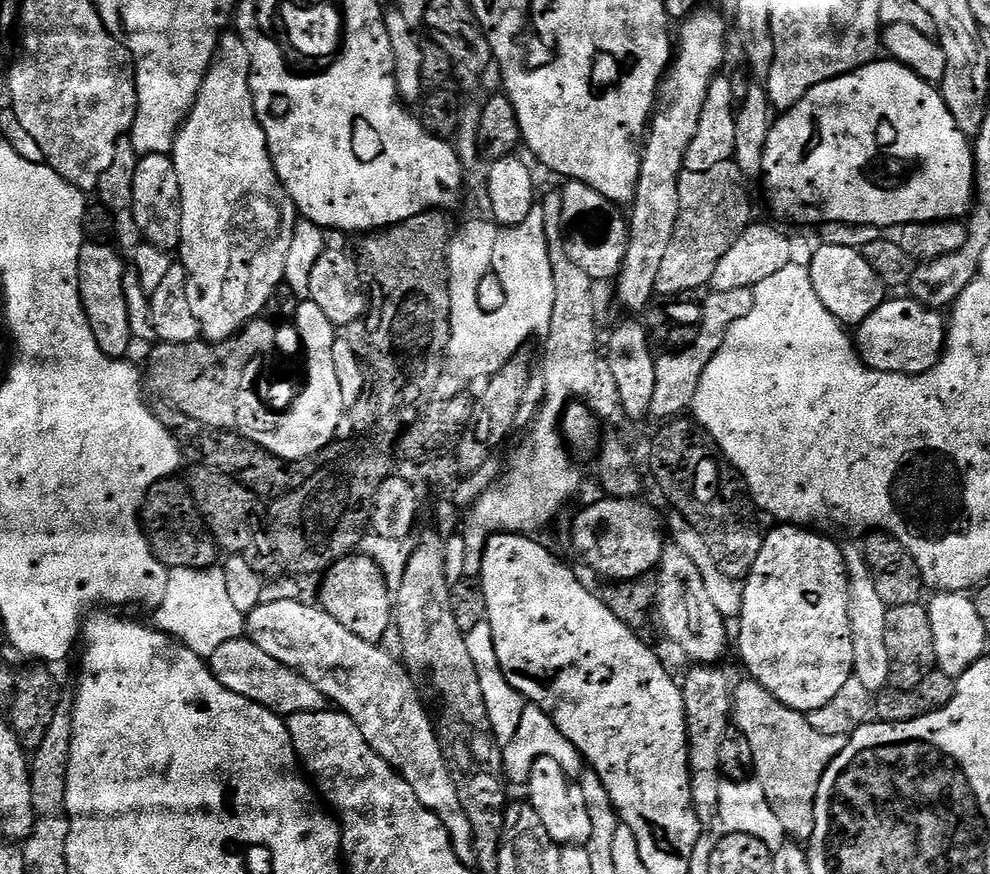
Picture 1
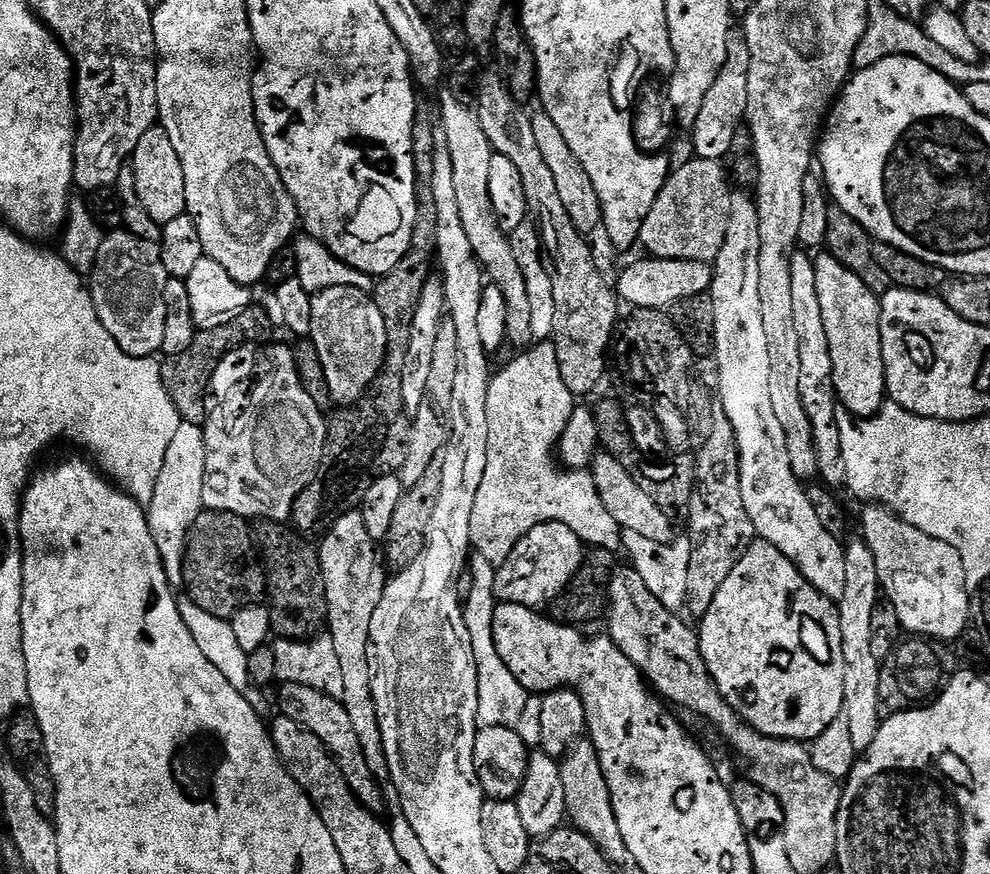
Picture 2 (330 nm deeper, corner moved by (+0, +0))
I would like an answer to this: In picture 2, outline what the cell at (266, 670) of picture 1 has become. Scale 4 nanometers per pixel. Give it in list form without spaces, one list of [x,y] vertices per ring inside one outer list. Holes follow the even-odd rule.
[[[281,683],[279,687],[279,711],[291,720],[297,720],[305,728],[309,728],[321,740],[328,753],[332,755],[332,759],[340,765],[344,780],[350,786],[352,793],[356,795],[357,800],[369,810],[380,810],[380,807],[385,807],[386,801],[382,795],[381,785],[376,775],[370,770],[370,766],[366,766],[366,754],[362,754],[362,742],[358,742],[358,734],[354,734],[350,714],[346,714],[343,703],[337,697],[328,696],[310,686]]]

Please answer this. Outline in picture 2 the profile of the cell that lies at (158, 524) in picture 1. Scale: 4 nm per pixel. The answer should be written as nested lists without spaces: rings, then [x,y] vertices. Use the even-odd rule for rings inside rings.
[[[207,510],[201,512],[198,519],[192,523],[184,551],[183,591],[195,604],[202,606],[202,610],[206,610],[206,614],[230,618],[239,608],[261,603],[265,599],[266,573],[254,539],[253,529],[250,524],[248,528],[248,524],[249,521],[245,517],[233,512],[209,512]]]

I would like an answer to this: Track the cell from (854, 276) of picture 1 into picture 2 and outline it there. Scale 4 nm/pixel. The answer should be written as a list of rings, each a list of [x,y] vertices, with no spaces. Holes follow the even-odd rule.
[[[831,254],[816,256],[814,286],[822,306],[822,326],[826,326],[826,342],[830,344],[832,384],[843,411],[857,418],[875,416],[886,403],[882,334],[880,333],[880,296]]]

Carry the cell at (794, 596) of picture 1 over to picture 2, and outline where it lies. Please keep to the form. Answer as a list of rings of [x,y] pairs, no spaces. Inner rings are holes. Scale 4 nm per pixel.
[[[757,539],[744,549],[742,558],[730,570],[726,582],[722,582],[722,587],[718,589],[718,594],[714,594],[714,602],[710,602],[710,610],[706,612],[698,635],[700,638],[700,653],[706,662],[708,672],[712,676],[712,681],[718,686],[722,698],[726,698],[728,705],[740,715],[741,721],[763,736],[773,736],[775,740],[794,740],[797,742],[811,742],[834,722],[844,711],[844,655],[842,654],[842,622],[840,621],[840,609],[830,598],[821,594],[810,581],[801,573],[800,567],[782,550],[778,550],[766,540]]]

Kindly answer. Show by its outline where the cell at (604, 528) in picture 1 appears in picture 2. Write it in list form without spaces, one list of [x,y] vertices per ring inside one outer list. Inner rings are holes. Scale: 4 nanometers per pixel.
[[[546,522],[534,526],[519,540],[505,564],[496,570],[496,599],[506,604],[521,604],[539,609],[551,605],[566,590],[578,566],[584,561],[585,545],[562,522]]]

